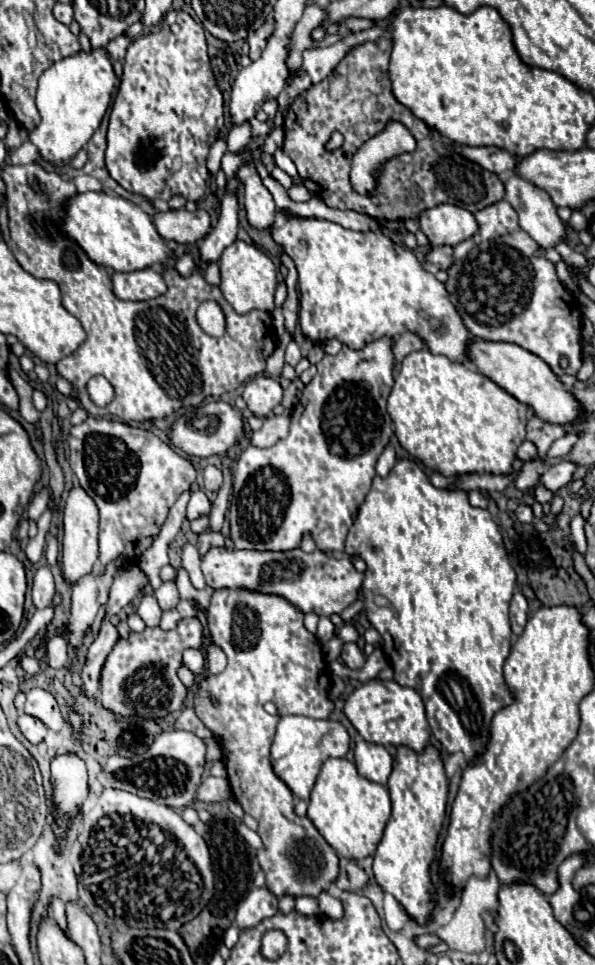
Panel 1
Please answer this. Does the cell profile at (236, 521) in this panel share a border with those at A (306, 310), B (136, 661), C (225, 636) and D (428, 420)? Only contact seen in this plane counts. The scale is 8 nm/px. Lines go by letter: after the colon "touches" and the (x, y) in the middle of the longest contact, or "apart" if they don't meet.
A: touches (367, 343)
B: apart
C: apart
D: touches (387, 400)

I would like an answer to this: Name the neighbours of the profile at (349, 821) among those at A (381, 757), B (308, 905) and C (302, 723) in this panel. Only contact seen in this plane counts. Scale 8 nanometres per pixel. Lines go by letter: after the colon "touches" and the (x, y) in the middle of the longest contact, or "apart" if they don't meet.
A: touches (365, 777)
B: apart
C: touches (319, 772)

